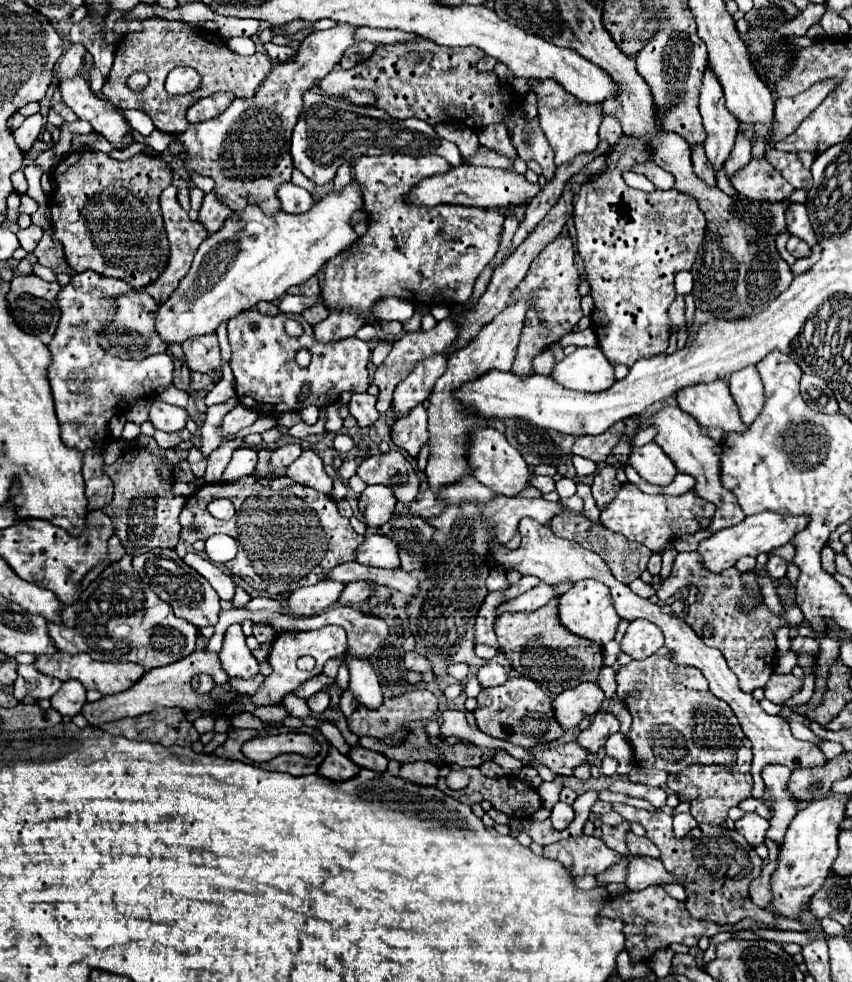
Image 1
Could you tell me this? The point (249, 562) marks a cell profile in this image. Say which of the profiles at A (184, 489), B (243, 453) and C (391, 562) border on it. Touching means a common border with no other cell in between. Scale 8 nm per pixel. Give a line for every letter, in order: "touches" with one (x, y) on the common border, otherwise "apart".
A: touches (194, 489)
B: touches (238, 478)
C: touches (356, 548)

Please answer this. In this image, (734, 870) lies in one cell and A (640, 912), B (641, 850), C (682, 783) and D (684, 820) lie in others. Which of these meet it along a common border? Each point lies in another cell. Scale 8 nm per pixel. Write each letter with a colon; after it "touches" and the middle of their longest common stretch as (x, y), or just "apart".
A: touches (716, 922)
B: touches (654, 845)
C: touches (710, 823)
D: touches (683, 835)

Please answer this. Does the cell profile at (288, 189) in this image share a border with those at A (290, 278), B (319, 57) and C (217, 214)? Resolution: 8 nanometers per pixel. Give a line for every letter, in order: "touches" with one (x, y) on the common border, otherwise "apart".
A: touches (297, 212)
B: touches (276, 192)
C: apart

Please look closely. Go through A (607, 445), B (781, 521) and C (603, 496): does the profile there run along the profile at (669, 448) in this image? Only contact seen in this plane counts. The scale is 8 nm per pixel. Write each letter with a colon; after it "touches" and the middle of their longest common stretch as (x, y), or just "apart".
A: apart
B: touches (730, 526)
C: apart

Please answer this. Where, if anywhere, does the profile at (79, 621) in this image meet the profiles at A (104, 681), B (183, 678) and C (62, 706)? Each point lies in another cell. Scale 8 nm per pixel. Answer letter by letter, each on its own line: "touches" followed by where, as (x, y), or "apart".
A: touches (102, 660)
B: touches (171, 663)
C: apart

